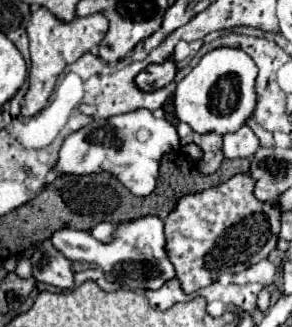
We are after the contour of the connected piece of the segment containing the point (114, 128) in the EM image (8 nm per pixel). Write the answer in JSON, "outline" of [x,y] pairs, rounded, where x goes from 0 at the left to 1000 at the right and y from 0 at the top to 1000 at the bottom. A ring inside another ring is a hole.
{"outline":[[[462,336],[442,349],[325,367],[318,379],[236,410],[209,446],[195,514],[223,532],[394,532],[462,599],[503,599],[531,581],[545,489],[586,453],[620,446],[606,391],[517,336]]]}

